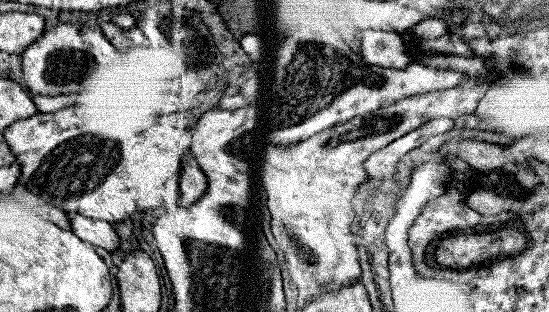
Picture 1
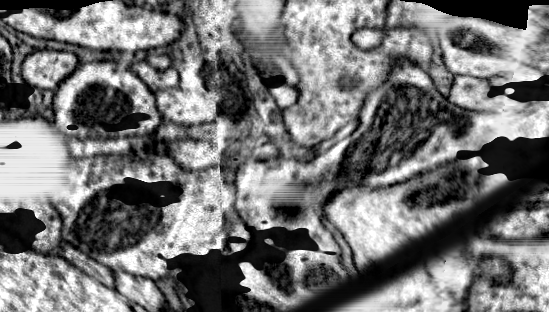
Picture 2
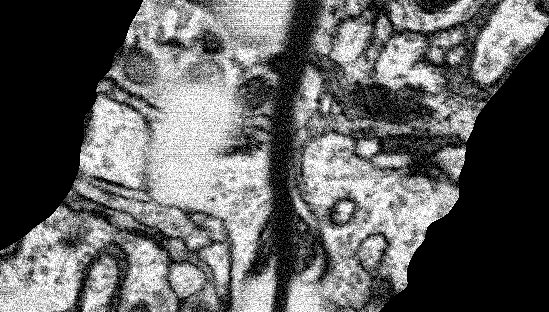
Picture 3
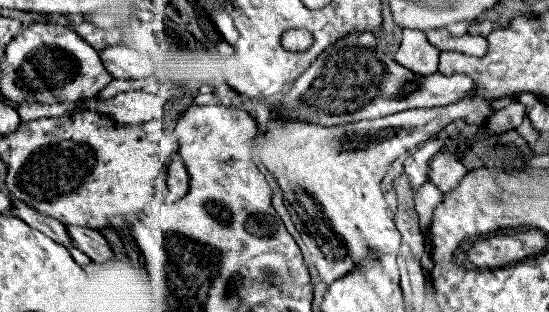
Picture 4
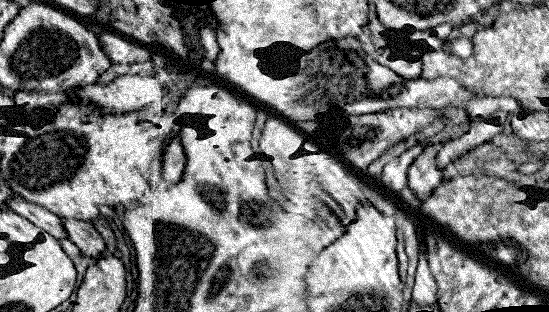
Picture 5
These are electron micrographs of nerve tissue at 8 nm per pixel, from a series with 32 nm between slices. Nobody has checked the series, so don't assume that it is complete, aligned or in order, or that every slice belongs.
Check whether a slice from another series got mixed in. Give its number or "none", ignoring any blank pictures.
none

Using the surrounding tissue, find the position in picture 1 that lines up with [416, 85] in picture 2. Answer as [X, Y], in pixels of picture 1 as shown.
[325, 42]

